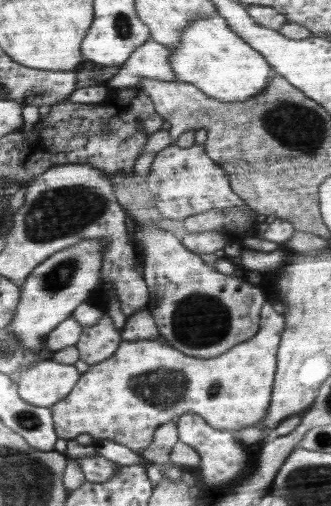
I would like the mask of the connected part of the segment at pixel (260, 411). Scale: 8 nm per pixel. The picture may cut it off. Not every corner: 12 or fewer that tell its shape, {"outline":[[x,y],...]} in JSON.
{"outline":[[286,326],[214,358],[123,341],[50,407],[58,438],[138,453],[186,413],[235,432],[270,409]]}

